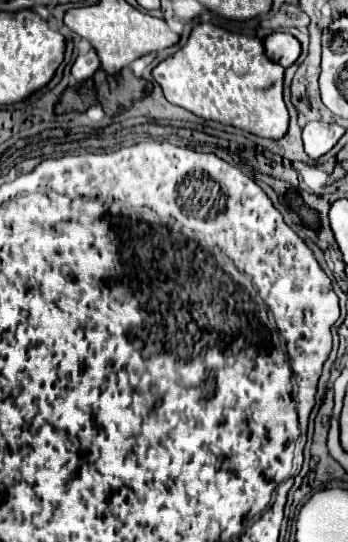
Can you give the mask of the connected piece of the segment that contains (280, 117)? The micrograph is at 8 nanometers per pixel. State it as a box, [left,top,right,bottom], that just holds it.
[152,23,288,139]

